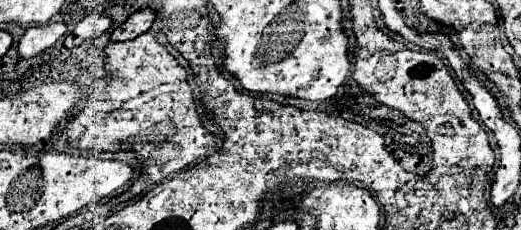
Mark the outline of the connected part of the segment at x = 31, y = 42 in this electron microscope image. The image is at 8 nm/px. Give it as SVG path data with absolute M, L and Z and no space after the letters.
M47 23L47 25L29 27L17 45L19 57L29 59L29 57L35 57L37 53L41 53L43 49L53 47L57 43L57 39L61 39L65 35L65 31L67 31L67 25L63 25L63 23Z

